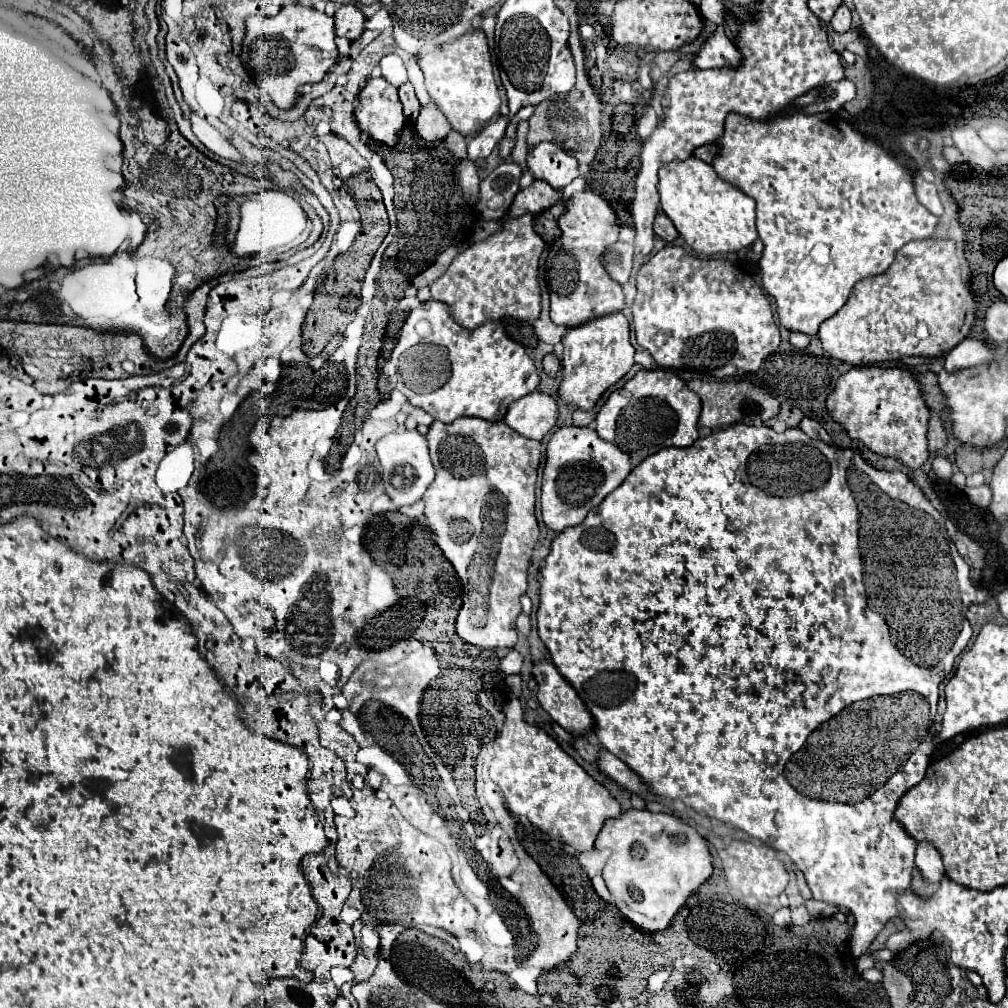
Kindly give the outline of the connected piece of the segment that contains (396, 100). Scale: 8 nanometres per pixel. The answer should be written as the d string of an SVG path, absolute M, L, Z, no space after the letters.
M384 77L370 79L358 95L356 121L374 141L394 145L406 123L398 89Z

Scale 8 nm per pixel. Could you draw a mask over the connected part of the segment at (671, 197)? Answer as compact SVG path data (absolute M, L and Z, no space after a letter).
M700 159L672 161L660 169L660 207L672 219L686 245L698 255L724 255L750 247L756 239L756 203L740 189L722 181Z

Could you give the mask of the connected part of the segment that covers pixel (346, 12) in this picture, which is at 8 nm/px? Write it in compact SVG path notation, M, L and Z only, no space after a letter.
M344 3L344 5L338 7L338 11L334 15L334 21L336 21L336 35L354 41L362 35L366 17L364 17L364 13L360 11L358 5Z

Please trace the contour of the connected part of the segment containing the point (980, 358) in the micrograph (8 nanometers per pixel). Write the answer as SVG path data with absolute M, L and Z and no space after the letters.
M968 337L946 355L944 367L946 367L946 371L958 371L958 369L976 367L980 363L988 363L988 361L994 361L992 349L986 343Z

